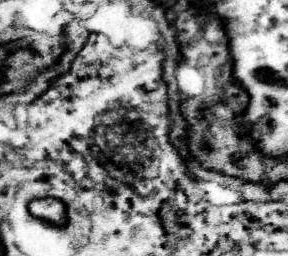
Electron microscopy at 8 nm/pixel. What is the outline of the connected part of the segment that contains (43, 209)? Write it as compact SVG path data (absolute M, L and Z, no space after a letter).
M39 198L39 200L31 200L29 202L29 212L35 218L47 220L55 226L65 226L67 222L67 214L65 214L65 204L57 198Z

